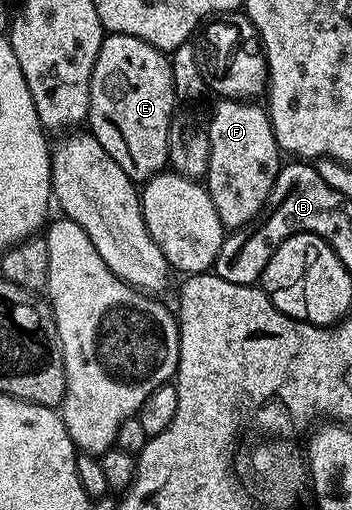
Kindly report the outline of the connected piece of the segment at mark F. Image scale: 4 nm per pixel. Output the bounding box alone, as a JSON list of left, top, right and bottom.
[205,100,281,232]

